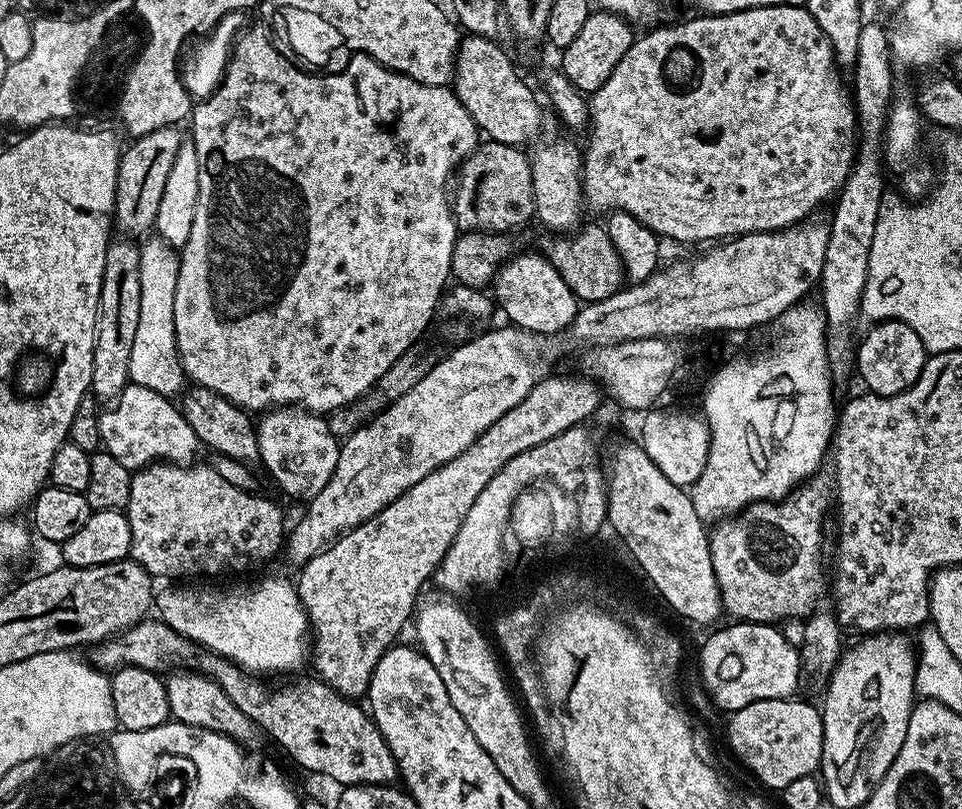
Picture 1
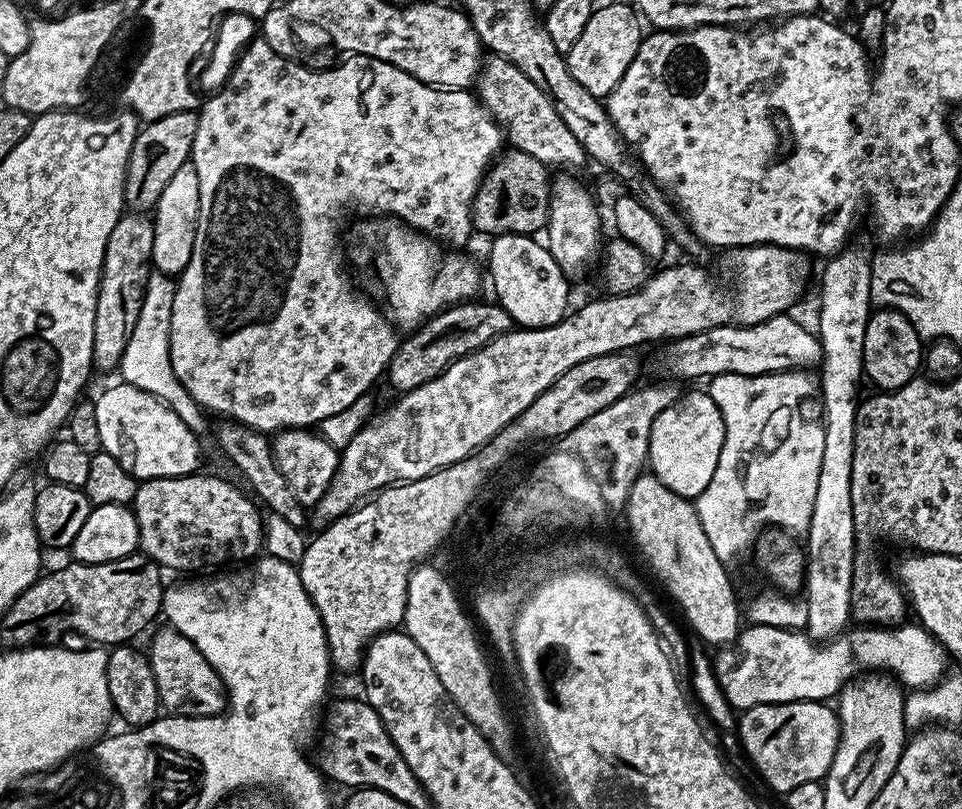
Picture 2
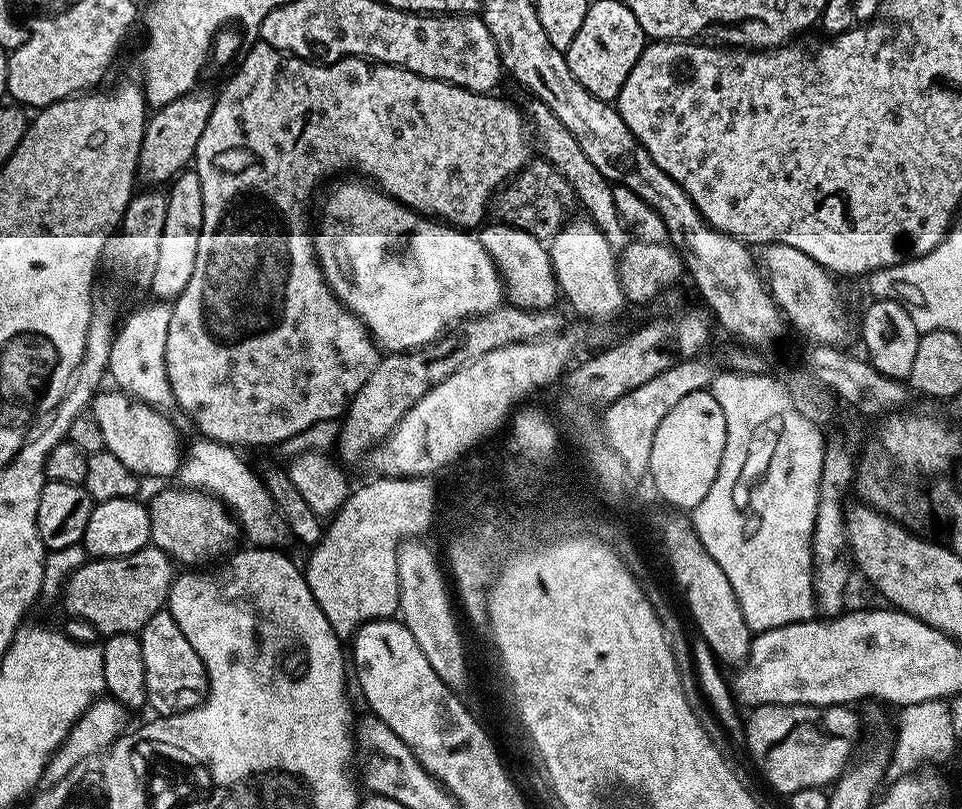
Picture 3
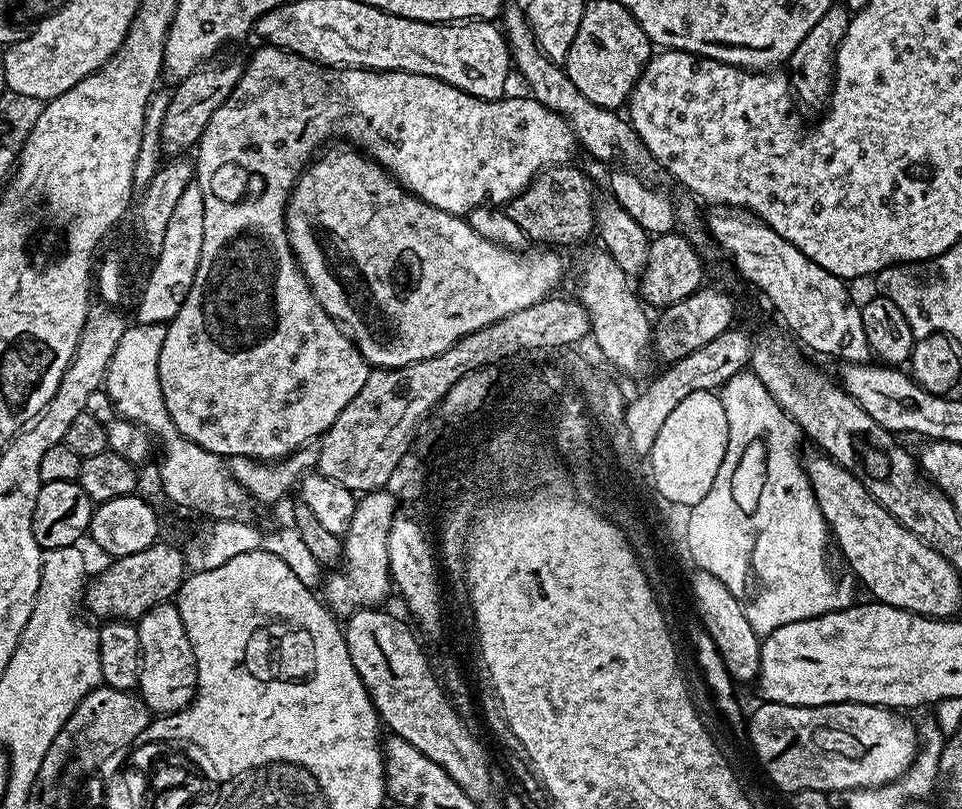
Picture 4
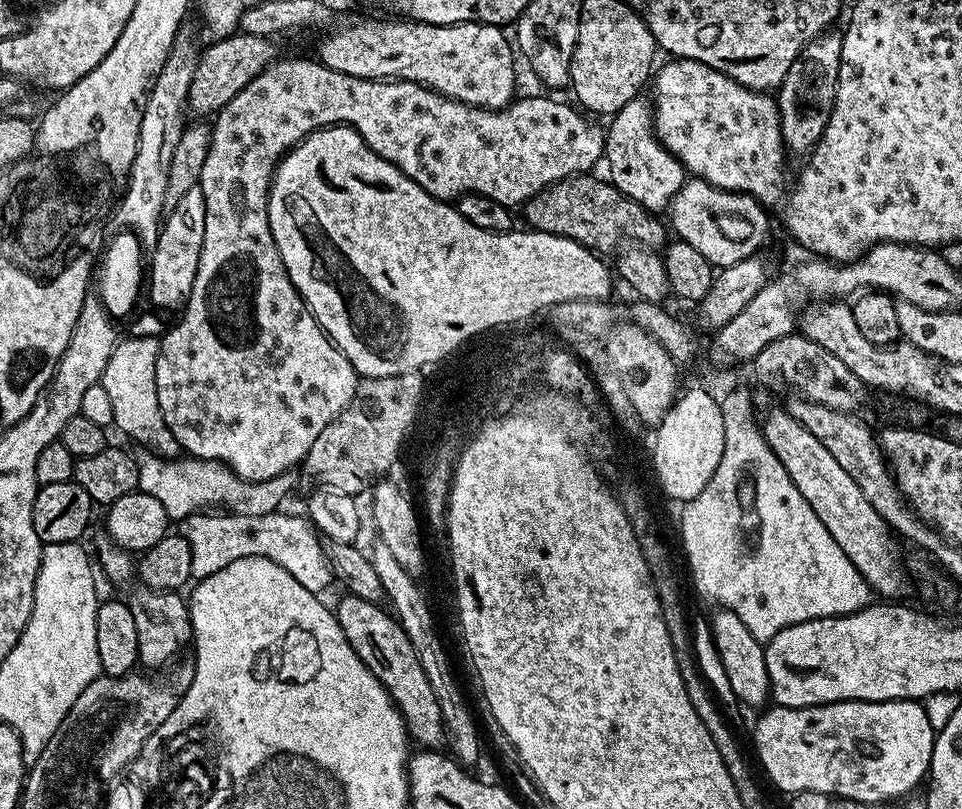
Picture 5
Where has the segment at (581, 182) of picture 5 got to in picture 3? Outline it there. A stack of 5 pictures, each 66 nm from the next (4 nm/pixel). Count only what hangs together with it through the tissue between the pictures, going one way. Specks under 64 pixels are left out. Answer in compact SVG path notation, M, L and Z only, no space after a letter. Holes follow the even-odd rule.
M532 158L492 197L490 212L496 215L493 217L499 223L526 230L526 234L534 234L539 240L548 242L560 233L566 218L573 215L572 207L575 209L577 204L576 192L563 174L550 161Z

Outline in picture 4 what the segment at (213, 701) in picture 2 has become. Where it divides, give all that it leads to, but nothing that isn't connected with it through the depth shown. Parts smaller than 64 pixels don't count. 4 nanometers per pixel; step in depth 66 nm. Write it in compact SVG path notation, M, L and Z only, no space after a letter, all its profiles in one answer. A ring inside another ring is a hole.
M175 603L158 604L139 619L136 629L142 658L138 685L141 699L152 714L182 711L196 699L196 659L186 626L182 626L182 614Z

